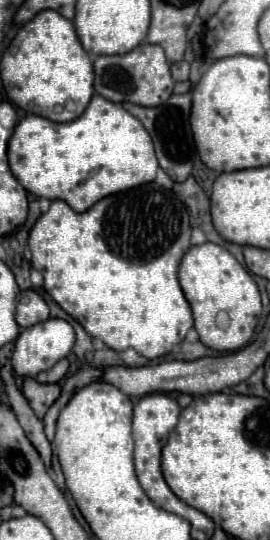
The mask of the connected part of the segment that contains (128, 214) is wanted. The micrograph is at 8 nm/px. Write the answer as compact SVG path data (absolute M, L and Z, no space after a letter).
M150 182L150 184L144 184L144 186L138 186L138 188L132 188L128 192L120 192L120 194L112 194L112 196L106 196L102 198L100 202L96 202L90 210L78 214L74 212L66 202L62 200L54 200L50 210L46 214L42 214L34 228L30 230L30 238L28 238L28 246L30 246L30 252L32 252L32 266L42 272L44 276L44 291L50 294L60 306L64 312L68 312L74 320L78 320L84 330L92 336L92 338L98 338L102 340L108 348L112 350L126 350L126 348L134 348L138 354L146 356L146 358L158 358L158 356L164 356L168 354L176 344L180 344L186 336L186 332L194 326L194 320L192 320L192 310L190 310L190 304L188 300L184 298L184 292L178 284L178 264L184 256L184 252L190 248L190 224L188 224L188 212L186 212L186 206L182 204L182 200L172 192L172 190L166 190L162 186L158 186L156 182Z

